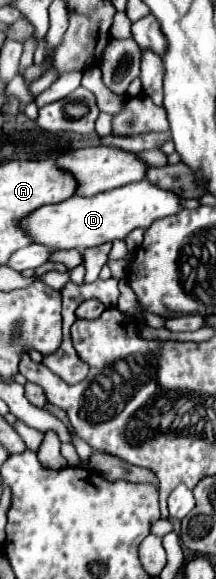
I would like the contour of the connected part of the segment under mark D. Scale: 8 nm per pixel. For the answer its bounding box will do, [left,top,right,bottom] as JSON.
[23,180,183,250]

